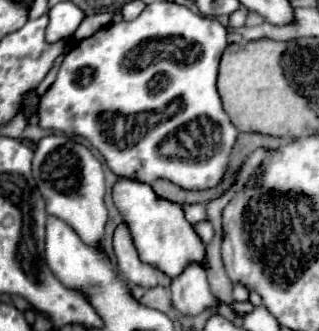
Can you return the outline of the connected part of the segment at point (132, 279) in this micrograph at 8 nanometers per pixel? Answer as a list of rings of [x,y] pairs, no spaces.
[[[127,224],[117,226],[113,234],[113,250],[117,258],[117,268],[129,284],[139,284],[143,288],[153,288],[159,284],[159,270],[139,260]]]

